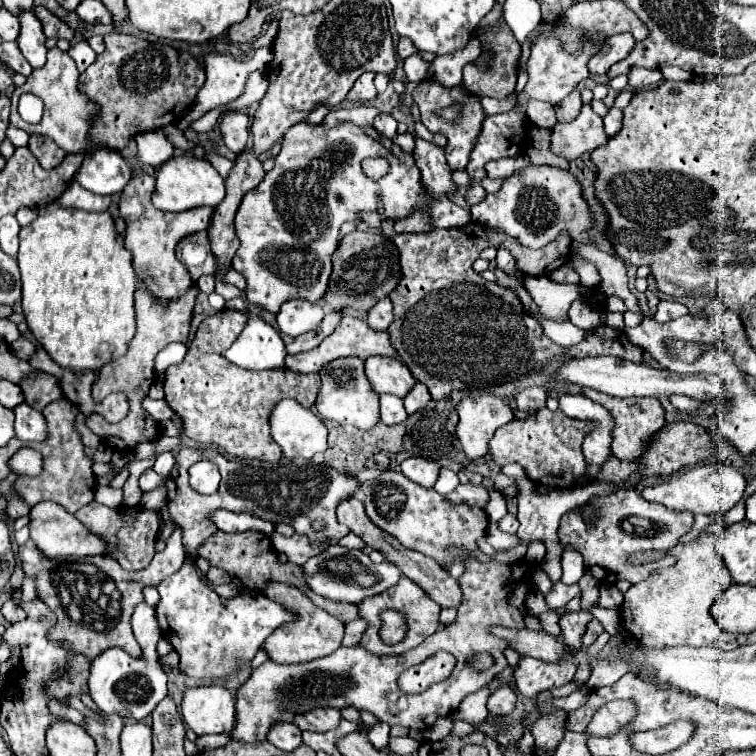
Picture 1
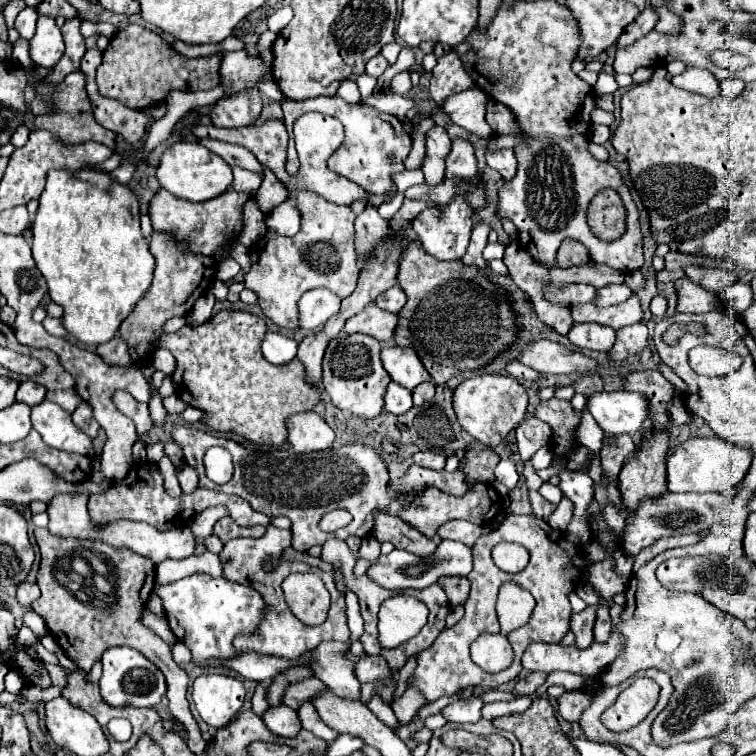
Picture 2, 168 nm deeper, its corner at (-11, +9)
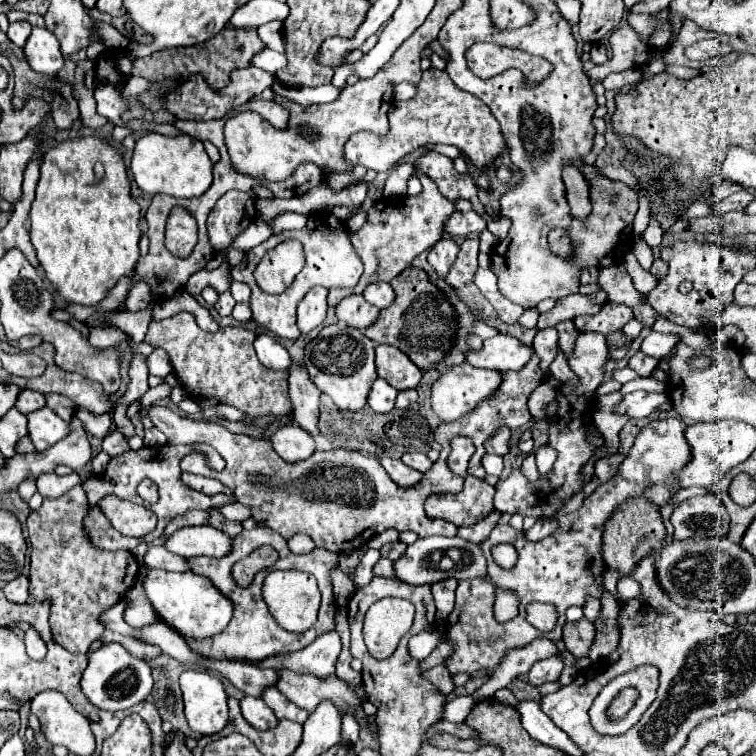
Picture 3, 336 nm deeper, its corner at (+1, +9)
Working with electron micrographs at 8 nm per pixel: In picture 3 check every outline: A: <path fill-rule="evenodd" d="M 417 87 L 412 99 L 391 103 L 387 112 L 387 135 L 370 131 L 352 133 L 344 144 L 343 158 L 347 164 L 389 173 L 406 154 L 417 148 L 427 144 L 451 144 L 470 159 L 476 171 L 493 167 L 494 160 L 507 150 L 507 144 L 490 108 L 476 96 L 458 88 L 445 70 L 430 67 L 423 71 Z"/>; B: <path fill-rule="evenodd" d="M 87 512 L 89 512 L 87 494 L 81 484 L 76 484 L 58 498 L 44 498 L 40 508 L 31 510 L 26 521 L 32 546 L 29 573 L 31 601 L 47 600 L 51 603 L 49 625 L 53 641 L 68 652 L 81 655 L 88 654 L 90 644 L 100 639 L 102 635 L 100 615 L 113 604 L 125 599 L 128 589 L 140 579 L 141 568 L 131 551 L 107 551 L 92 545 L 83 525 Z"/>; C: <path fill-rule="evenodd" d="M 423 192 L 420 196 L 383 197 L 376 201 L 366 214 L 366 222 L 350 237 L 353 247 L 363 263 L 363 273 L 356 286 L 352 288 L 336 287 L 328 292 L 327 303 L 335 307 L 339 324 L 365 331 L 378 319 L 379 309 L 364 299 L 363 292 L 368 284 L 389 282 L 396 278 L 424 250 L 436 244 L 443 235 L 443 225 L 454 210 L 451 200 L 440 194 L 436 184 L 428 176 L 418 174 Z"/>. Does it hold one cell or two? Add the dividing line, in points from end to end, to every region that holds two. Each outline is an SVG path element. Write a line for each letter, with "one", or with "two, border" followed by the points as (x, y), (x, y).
A: one
B: one
C: two, border (362, 294), (346, 295), (335, 307)

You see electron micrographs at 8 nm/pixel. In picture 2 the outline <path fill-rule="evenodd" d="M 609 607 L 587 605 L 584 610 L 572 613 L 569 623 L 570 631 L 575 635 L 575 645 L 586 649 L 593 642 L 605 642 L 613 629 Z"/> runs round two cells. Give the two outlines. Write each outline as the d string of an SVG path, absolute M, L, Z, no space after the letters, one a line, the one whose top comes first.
M587 605L584 610L572 613L569 623L570 631L575 635L575 645L579 649L586 649L594 640L593 628L597 616L597 606Z
M597 607L597 616L594 623L593 635L597 642L605 642L611 636L613 629L609 607Z

